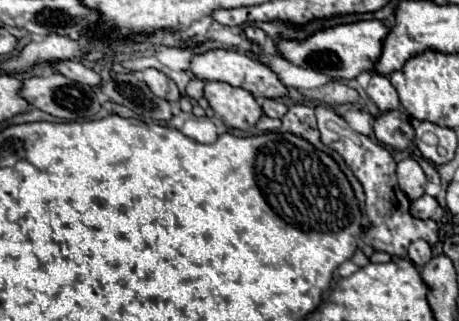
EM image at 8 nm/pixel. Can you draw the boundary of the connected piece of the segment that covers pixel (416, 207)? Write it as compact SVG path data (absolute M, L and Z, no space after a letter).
M424 194L422 198L418 198L418 200L414 200L414 202L410 204L410 214L412 214L414 218L426 220L426 218L432 216L432 212L434 212L436 208L438 208L438 202L436 202L432 196Z

